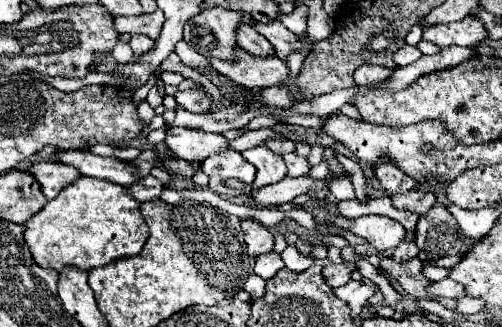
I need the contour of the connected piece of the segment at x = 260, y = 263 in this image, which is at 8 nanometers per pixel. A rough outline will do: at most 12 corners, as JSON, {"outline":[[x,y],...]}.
{"outline":[[278,252],[256,258],[254,272],[270,280],[284,262]]}

